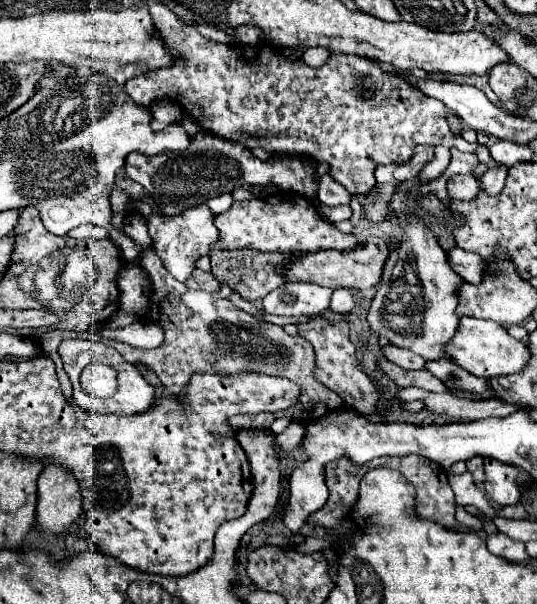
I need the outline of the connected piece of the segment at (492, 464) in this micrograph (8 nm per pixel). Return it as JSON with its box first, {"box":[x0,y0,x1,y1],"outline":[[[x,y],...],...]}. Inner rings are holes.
{"box":[485,459,521,505],"outline":[[[485,459],[485,493],[489,499],[493,499],[497,505],[517,505],[521,499],[519,483],[517,483],[519,469],[497,463],[495,459]]]}

